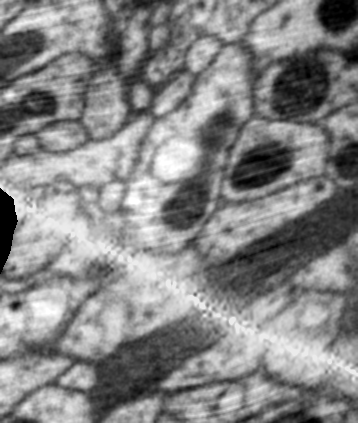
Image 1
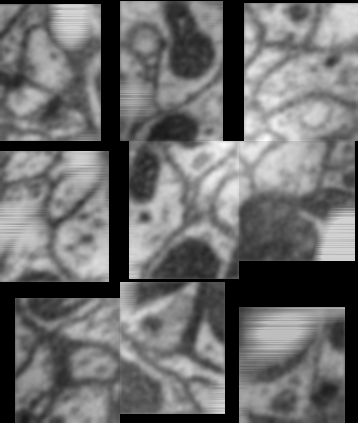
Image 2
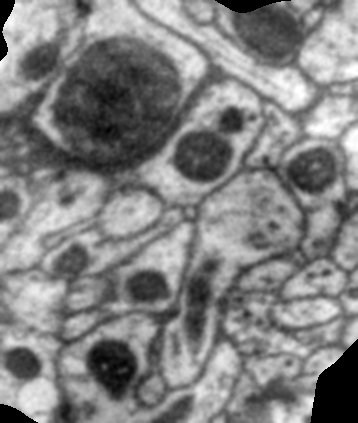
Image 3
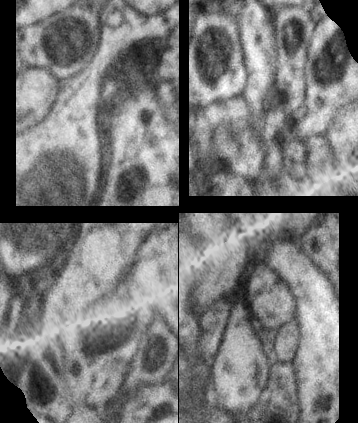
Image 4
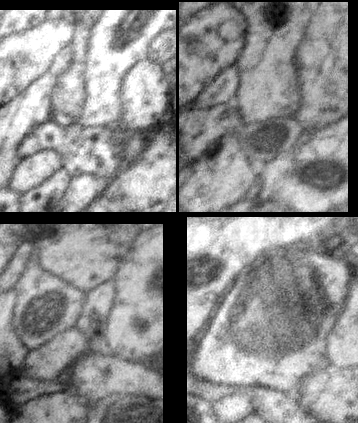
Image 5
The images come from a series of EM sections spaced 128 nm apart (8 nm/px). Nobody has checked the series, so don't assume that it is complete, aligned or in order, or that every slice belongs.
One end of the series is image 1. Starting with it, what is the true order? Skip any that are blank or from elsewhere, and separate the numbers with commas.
1, 4, 5, 3, 2

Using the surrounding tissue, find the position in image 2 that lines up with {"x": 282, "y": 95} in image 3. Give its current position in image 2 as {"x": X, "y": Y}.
{"x": 119, "y": 358}

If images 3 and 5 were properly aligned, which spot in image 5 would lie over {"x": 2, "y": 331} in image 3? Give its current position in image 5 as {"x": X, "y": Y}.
{"x": 303, "y": 43}

